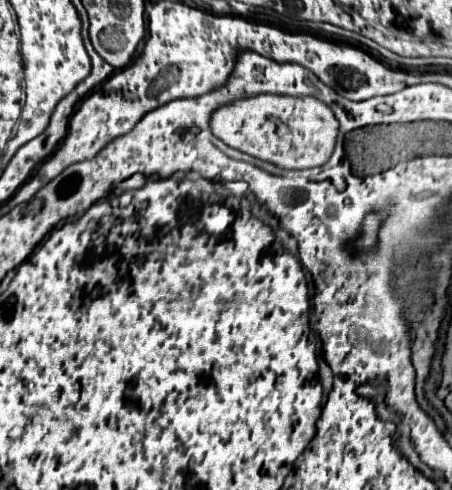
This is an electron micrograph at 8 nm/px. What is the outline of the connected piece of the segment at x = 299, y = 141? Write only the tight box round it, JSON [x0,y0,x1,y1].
[209,94,339,168]

